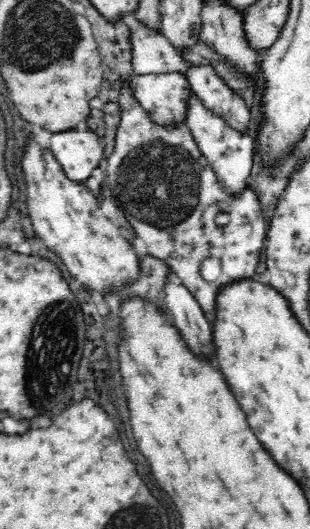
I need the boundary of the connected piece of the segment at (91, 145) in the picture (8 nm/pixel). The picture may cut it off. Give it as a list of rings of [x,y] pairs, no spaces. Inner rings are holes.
[[[86,126],[83,131],[71,129],[53,133],[50,150],[71,181],[85,182],[89,179],[104,156],[104,148],[99,145],[99,136]]]

